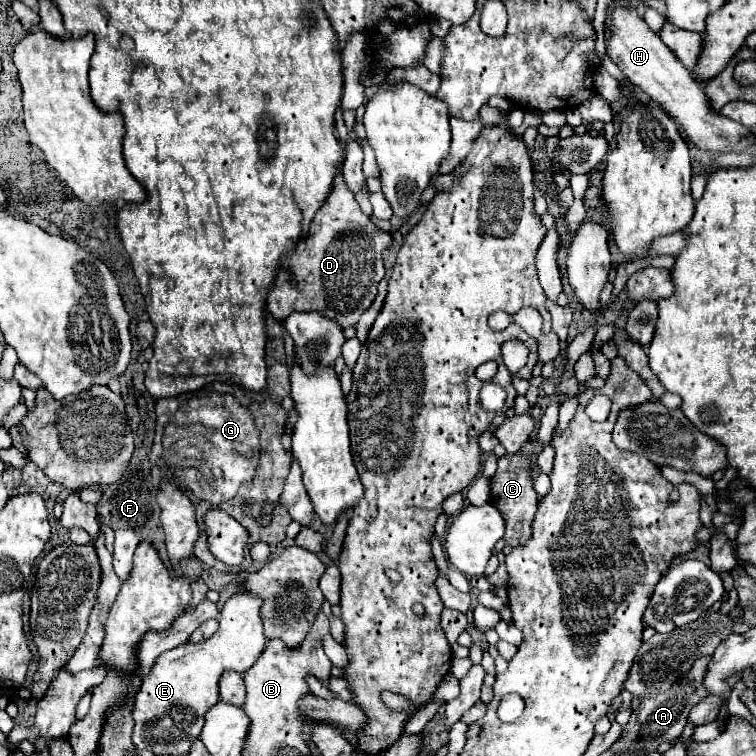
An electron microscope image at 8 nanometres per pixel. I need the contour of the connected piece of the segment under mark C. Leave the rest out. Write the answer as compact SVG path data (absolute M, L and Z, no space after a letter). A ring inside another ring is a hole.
M553 401L543 417L541 417L541 423L539 423L539 431L535 435L535 439L527 441L517 453L513 455L503 455L499 457L499 467L497 467L497 473L495 477L491 479L491 503L501 509L503 517L505 517L505 523L507 523L507 531L505 531L505 545L511 545L511 547L517 547L517 545L525 545L531 537L531 521L533 521L533 515L537 511L537 493L533 489L533 459L535 459L535 451L537 447L545 447L551 443L553 439L553 429L557 425L557 413L559 413L559 401Z

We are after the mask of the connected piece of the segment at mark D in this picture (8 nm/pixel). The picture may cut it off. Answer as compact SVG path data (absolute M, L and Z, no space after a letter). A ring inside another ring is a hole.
M339 173L329 199L311 221L307 239L297 245L293 255L285 257L285 269L277 275L277 283L267 297L269 313L283 321L293 311L317 311L341 327L357 325L377 295L377 285L385 275L381 255L389 245L391 233L371 223Z

